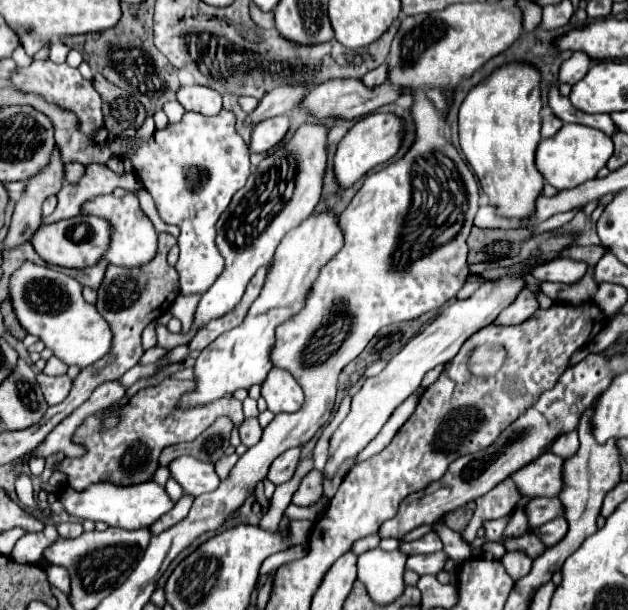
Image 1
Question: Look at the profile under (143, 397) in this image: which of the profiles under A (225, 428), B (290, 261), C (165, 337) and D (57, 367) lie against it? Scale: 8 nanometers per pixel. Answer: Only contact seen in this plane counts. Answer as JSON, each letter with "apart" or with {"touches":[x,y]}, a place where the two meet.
{"A":{"touches":[196,436]},"B":{"touches":[192,389]},"C":"apart","D":"apart"}

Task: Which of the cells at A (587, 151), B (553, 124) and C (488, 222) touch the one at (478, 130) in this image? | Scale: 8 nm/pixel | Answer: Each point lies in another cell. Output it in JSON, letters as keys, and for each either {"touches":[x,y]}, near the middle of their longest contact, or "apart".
{"A":{"touches":[535,163]},"B":{"touches":[540,128]},"C":{"touches":[502,216]}}

